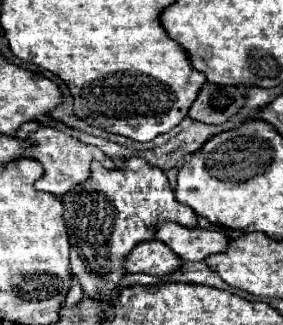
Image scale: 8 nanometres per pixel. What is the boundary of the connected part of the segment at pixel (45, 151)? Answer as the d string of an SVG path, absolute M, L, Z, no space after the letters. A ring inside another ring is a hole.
M40 126L32 134L32 138L36 140L36 144L34 144L30 156L36 158L44 166L44 176L34 184L36 190L44 190L44 192L50 192L50 194L56 194L56 196L64 196L74 186L84 184L90 178L90 164L92 164L92 160L98 160L104 168L116 168L114 160L110 156L106 156L100 148L82 144L80 140L76 140L72 136L66 136L64 132L56 130L56 128Z

